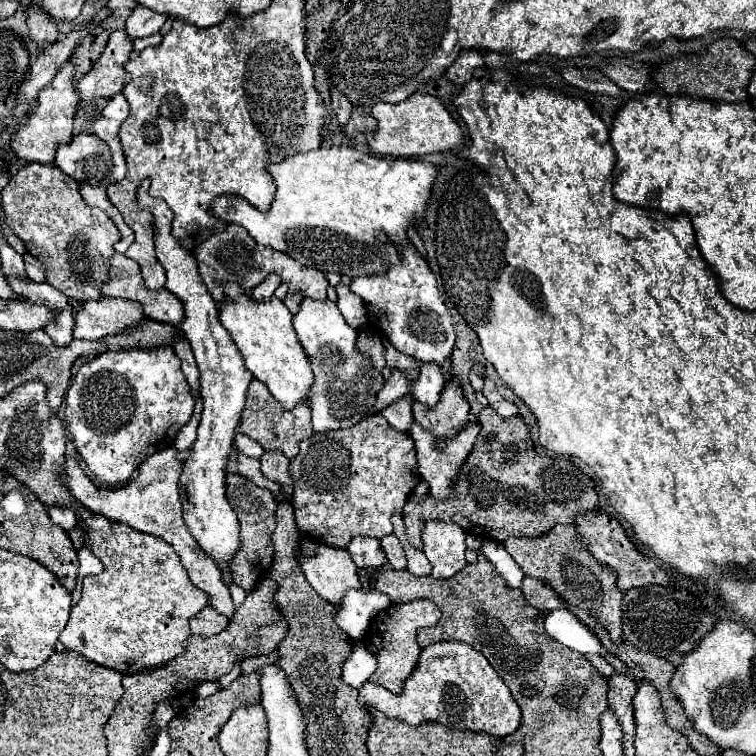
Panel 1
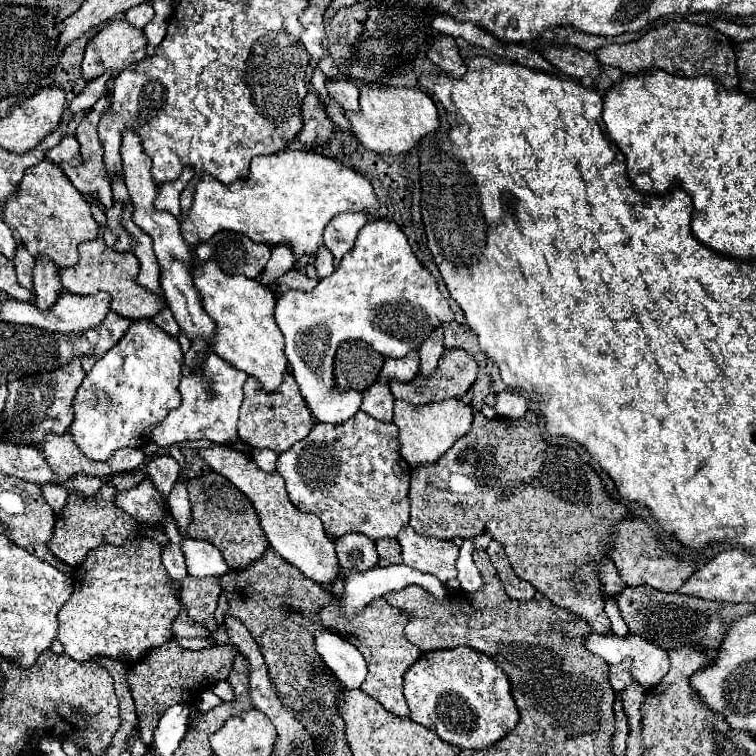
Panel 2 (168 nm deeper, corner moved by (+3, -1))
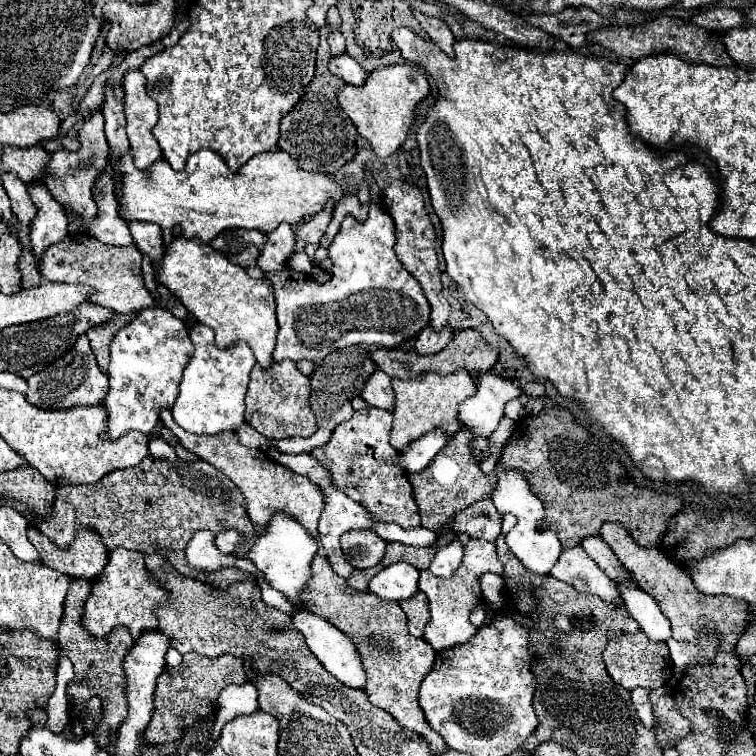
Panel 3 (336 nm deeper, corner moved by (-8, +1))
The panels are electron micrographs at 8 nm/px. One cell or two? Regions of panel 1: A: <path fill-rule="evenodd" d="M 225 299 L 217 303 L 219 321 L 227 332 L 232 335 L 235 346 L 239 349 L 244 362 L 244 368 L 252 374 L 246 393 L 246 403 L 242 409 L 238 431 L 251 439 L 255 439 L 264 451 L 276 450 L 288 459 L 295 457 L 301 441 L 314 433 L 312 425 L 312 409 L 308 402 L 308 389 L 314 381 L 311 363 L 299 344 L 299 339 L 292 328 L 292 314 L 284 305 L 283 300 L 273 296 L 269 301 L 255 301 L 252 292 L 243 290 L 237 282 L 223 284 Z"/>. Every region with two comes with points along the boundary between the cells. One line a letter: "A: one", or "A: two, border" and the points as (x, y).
A: two, border (254, 378), (259, 380), (286, 409), (290, 409), (299, 401), (307, 402)

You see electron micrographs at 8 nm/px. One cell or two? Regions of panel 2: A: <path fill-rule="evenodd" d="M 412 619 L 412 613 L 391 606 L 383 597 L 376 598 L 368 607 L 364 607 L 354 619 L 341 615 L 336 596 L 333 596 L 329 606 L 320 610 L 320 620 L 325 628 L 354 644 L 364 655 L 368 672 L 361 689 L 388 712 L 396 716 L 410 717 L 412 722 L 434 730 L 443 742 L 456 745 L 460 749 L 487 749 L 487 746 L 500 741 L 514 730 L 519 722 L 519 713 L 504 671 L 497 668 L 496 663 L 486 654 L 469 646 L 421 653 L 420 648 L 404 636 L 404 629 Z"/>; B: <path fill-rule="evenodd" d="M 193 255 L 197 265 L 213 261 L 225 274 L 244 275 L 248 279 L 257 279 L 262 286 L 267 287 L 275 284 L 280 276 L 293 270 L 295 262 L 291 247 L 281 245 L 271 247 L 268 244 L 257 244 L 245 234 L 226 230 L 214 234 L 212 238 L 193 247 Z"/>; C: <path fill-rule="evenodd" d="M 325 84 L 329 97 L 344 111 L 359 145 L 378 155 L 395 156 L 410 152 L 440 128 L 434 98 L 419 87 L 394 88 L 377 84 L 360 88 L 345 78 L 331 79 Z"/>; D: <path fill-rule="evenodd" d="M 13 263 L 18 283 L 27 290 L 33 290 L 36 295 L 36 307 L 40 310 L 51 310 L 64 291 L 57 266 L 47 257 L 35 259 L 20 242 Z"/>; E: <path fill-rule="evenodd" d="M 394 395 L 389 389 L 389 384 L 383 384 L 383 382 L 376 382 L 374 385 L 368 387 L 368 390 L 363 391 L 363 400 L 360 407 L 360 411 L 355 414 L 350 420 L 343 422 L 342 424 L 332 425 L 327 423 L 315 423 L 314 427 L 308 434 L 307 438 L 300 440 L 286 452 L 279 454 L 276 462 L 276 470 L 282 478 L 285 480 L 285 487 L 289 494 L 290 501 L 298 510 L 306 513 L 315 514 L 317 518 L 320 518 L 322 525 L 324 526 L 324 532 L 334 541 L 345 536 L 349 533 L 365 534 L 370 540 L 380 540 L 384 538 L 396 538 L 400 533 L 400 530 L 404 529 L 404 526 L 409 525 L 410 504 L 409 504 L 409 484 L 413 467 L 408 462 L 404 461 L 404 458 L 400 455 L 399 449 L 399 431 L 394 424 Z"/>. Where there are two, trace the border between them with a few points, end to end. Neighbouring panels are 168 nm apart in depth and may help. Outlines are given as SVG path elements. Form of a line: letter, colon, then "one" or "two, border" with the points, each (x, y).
A: two, border (421, 653), (402, 676), (402, 692), (409, 716)
B: two, border (273, 247), (271, 249), (271, 256), (264, 264), (257, 279)
C: two, border (360, 88), (358, 90), (358, 109), (356, 111), (344, 111)
D: two, border (36, 259), (32, 265), (33, 289)
E: two, border (360, 410), (382, 421), (392, 422)

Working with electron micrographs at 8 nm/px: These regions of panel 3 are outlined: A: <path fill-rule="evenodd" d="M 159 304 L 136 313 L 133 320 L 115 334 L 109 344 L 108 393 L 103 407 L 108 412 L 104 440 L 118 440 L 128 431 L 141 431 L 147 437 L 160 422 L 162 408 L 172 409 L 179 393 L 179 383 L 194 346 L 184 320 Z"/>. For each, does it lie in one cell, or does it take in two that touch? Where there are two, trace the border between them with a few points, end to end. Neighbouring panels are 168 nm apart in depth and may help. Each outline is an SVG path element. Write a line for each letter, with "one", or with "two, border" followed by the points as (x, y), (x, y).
A: one

